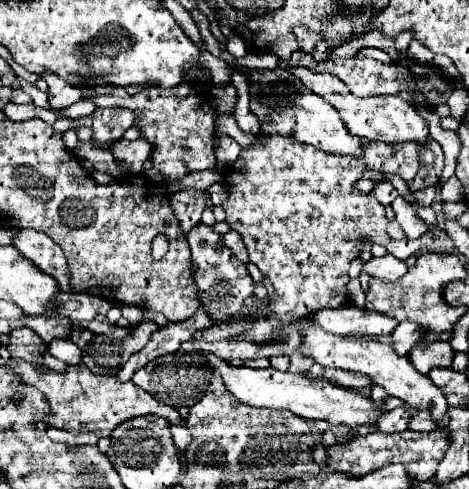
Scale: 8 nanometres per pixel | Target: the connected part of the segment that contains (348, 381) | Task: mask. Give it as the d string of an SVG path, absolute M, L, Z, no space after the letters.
M324 369L324 379L346 389L362 389L362 393L372 385L372 379L364 377L364 373L352 373L344 369Z

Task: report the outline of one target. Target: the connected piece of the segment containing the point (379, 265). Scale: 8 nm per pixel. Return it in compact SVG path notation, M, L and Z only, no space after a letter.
M386 253L384 257L372 257L370 261L366 261L362 271L366 271L372 277L384 279L384 281L396 281L408 271L408 267L406 267L404 261L400 261L394 255Z

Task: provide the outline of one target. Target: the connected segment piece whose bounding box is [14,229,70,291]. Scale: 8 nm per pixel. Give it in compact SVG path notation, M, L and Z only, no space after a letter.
M14 229L14 247L30 259L34 265L38 265L44 273L50 273L56 277L58 287L68 291L68 267L62 249L42 231L36 229Z

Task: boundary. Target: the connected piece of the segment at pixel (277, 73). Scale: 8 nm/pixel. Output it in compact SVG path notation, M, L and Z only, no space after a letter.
M286 69L254 71L250 79L250 111L256 113L264 135L292 137L298 143L312 145L326 153L340 153L358 157L362 149L362 137L350 135L336 109L320 95L312 93L298 77Z

